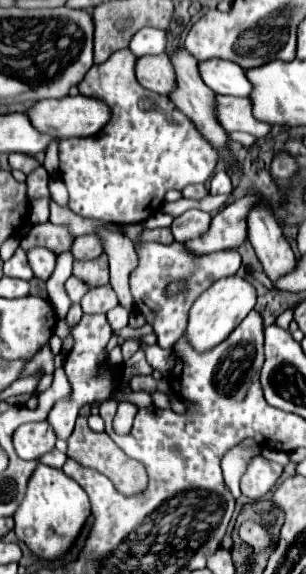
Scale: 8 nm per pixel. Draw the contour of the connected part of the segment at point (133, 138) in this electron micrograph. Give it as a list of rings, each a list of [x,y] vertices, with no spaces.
[[[122,48],[116,50],[106,62],[94,64],[86,72],[86,78],[78,84],[78,90],[82,96],[98,98],[108,104],[110,120],[96,136],[60,140],[60,174],[70,194],[68,208],[74,214],[100,218],[120,226],[148,220],[162,208],[162,200],[168,190],[182,190],[190,184],[204,184],[218,164],[218,152],[206,142],[192,120],[180,112],[168,96],[150,92],[138,84],[134,76],[134,64],[136,56],[130,52],[130,48]]]

